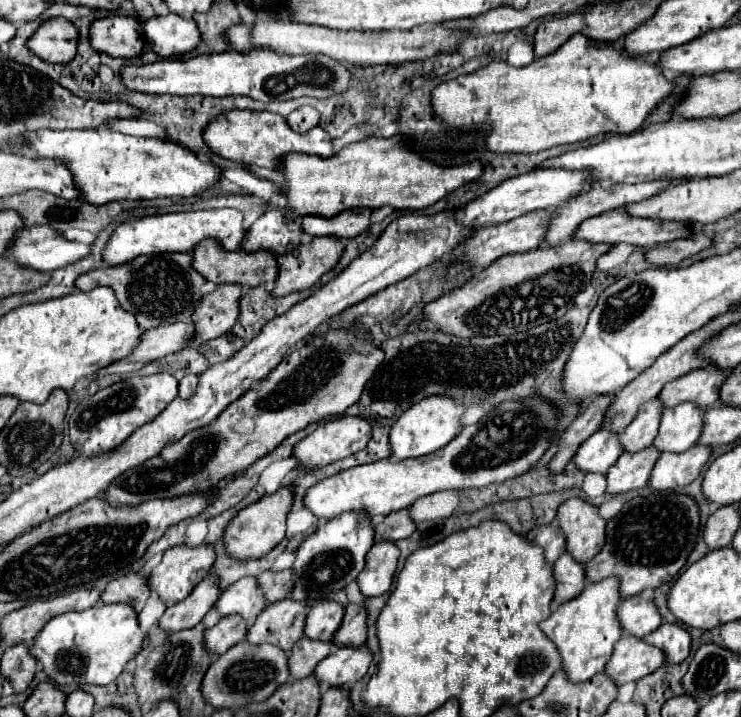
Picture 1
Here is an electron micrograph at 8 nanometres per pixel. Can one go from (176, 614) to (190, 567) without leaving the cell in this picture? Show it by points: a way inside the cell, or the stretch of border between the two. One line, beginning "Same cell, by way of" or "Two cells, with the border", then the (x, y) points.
Two cells, with the border (175, 603), (187, 598), (190, 592), (209, 575)

